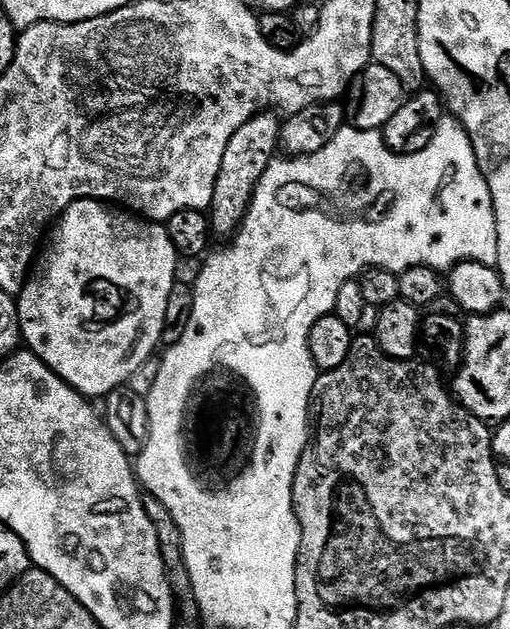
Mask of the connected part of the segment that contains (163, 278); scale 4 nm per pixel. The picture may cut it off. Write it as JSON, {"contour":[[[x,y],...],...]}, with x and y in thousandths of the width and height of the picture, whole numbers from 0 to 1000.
{"contour":[[[182,316],[145,320],[124,335],[122,343],[112,347],[110,356],[96,366],[94,382],[80,391],[61,426],[59,439],[51,442],[51,455],[31,472],[35,480],[35,521],[49,553],[57,560],[69,561],[108,596],[125,603],[129,610],[139,612],[147,622],[171,634],[182,631],[208,633],[220,620],[241,617],[253,607],[261,593],[304,566],[302,553],[312,553],[318,548],[322,494],[329,494],[329,469],[337,469],[337,456],[343,452],[339,439],[345,432],[345,415],[351,407],[345,393],[337,393],[337,380],[329,380],[324,356],[308,351],[288,351],[261,337],[218,329],[204,320]]]}

